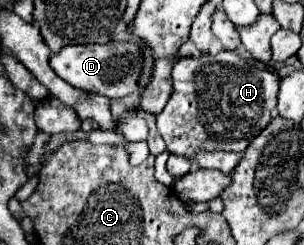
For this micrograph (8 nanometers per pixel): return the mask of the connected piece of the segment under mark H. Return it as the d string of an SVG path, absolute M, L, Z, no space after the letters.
M220 51L218 55L178 59L172 81L174 93L164 111L156 115L156 127L172 155L192 159L198 151L210 149L242 153L272 119L280 75L252 65L236 51Z

